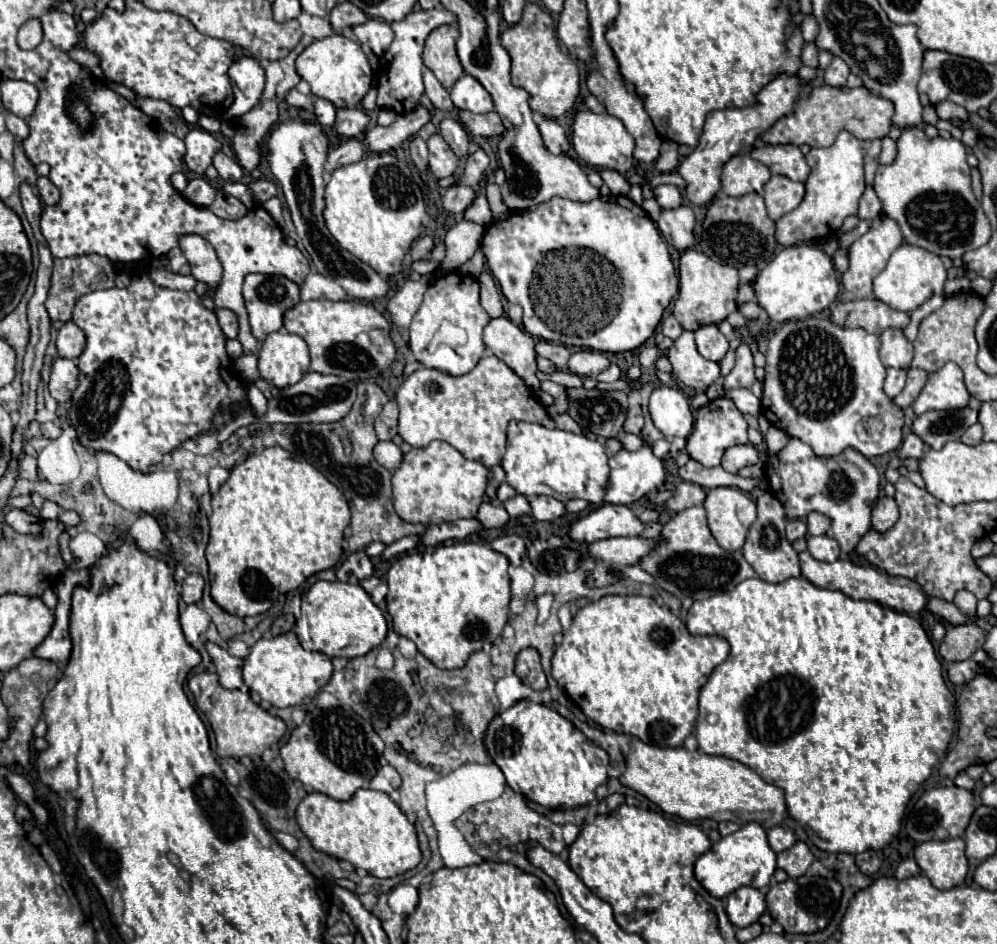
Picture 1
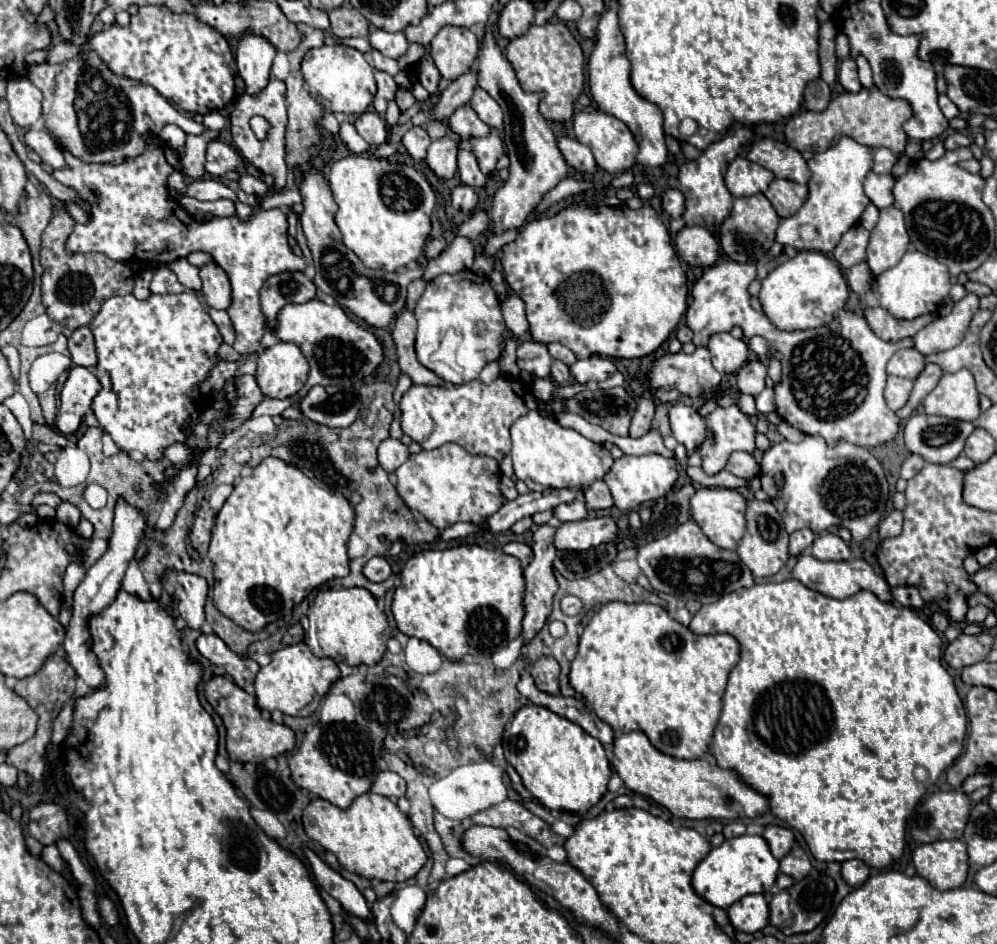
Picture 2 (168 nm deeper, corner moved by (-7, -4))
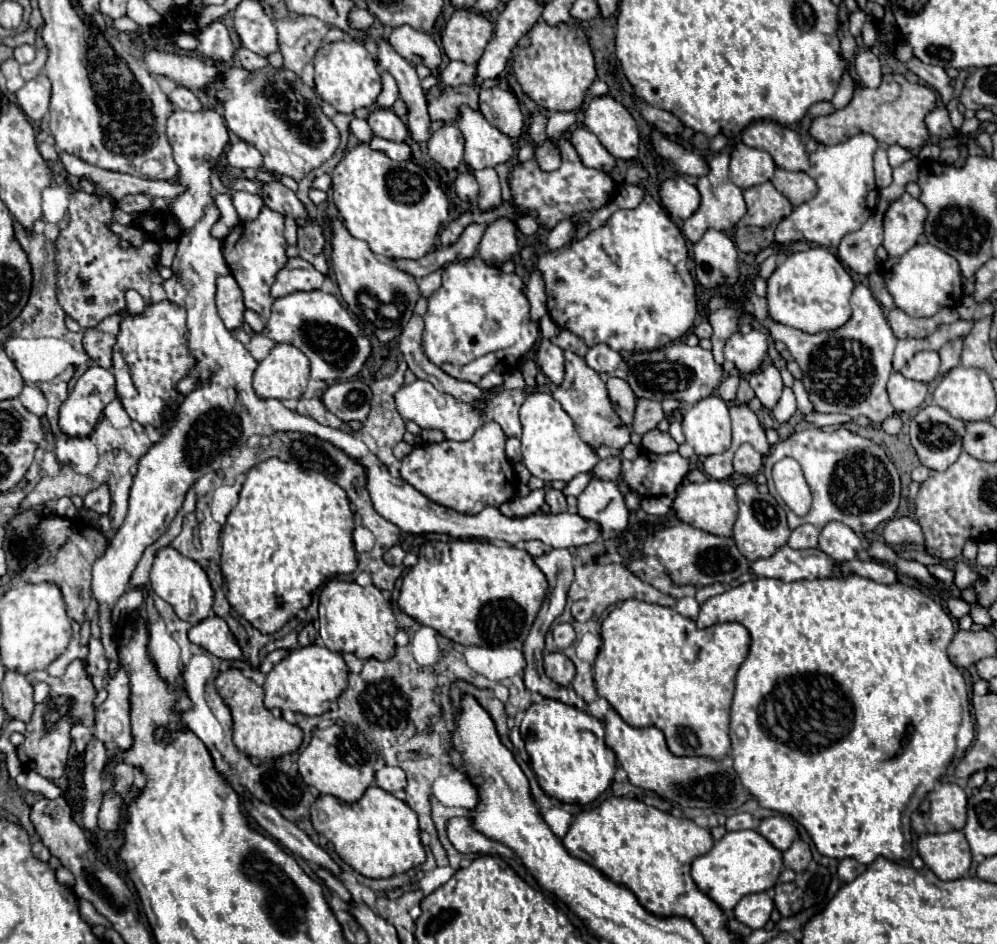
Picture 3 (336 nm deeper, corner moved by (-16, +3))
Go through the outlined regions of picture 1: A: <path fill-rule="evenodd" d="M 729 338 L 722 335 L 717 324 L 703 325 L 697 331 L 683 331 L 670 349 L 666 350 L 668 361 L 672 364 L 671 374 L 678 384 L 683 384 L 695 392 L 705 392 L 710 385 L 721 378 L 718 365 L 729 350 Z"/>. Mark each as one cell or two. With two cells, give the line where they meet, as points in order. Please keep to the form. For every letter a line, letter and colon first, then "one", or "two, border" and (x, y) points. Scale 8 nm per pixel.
A: two, border (694, 332), (694, 342), (697, 350), (704, 357), (717, 363)

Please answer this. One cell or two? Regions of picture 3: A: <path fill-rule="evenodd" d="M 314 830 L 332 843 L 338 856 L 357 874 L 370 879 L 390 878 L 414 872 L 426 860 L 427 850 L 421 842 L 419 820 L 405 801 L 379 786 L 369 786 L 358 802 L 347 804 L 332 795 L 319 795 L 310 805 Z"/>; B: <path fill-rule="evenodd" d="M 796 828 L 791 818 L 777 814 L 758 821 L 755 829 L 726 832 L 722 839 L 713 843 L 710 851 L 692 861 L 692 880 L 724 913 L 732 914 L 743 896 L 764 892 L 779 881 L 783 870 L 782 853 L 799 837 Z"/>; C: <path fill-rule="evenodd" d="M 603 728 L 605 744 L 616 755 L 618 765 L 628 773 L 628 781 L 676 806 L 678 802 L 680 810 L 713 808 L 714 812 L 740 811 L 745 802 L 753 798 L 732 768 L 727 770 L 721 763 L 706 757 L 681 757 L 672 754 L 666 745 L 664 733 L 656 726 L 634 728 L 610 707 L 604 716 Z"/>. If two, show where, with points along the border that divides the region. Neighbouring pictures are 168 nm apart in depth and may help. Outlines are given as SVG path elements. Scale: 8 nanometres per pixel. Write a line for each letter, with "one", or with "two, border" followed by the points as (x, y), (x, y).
A: one
B: two, border (754, 830), (768, 840), (782, 852)
C: one

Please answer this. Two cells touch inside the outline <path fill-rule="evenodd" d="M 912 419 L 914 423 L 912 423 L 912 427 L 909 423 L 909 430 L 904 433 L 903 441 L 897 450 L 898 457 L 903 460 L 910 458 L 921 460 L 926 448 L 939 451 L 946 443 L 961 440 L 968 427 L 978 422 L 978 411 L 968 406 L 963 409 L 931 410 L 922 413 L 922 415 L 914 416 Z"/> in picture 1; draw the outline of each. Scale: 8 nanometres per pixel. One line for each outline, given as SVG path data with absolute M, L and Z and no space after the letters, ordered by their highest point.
M968 406L963 407L963 409L931 410L922 413L922 415L914 416L912 419L914 423L912 423L912 427L909 423L909 431L920 438L921 442L925 443L926 448L939 451L946 443L961 440L968 427L978 422L978 411Z
M906 431L903 436L903 441L901 442L897 455L900 459L919 459L926 452L926 446L924 442L921 442L920 438L911 433L911 431Z

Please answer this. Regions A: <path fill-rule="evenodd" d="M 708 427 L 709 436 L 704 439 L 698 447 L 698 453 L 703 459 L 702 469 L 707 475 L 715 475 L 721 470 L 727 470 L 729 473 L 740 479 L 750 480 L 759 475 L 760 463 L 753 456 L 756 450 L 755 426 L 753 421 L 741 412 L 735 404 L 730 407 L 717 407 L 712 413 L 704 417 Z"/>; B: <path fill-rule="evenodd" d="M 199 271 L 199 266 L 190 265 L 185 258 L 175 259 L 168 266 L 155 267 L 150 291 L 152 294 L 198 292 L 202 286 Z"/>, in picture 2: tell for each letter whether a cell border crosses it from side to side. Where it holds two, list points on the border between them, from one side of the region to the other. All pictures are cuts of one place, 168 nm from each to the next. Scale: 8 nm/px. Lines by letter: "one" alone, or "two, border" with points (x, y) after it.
A: two, border (752, 454), (745, 450), (735, 450), (727, 459), (726, 469)
B: two, border (167, 267), (186, 289), (190, 287), (195, 291)

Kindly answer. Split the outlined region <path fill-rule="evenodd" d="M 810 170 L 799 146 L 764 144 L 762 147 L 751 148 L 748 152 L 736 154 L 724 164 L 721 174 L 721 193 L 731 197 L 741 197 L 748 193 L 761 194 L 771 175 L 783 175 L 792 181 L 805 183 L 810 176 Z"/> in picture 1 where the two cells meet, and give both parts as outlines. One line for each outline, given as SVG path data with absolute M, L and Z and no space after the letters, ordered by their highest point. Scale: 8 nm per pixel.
M764 144L762 147L751 148L748 153L752 159L766 165L771 175L783 175L802 183L810 176L810 166L799 146Z
M741 152L724 164L721 193L731 197L741 197L748 193L761 194L770 177L770 170L766 165L752 159L748 152Z

